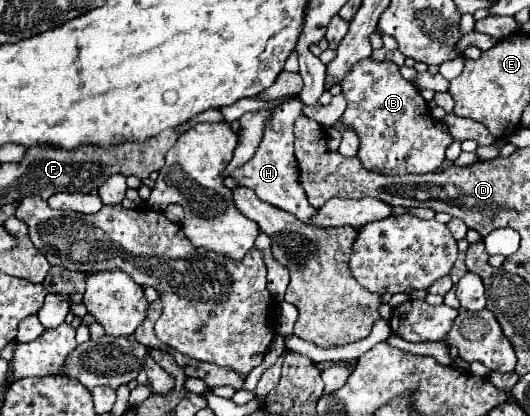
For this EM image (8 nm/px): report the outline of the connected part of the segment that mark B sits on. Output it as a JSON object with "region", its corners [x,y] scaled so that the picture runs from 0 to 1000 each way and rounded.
{"region":[[[683,142],[645,195],[645,228],[657,243],[645,291],[675,320],[675,382],[691,406],[725,421],[815,416],[838,392],[838,368],[853,329],[830,291],[815,286],[808,248],[792,219],[755,180],[747,151]]]}

